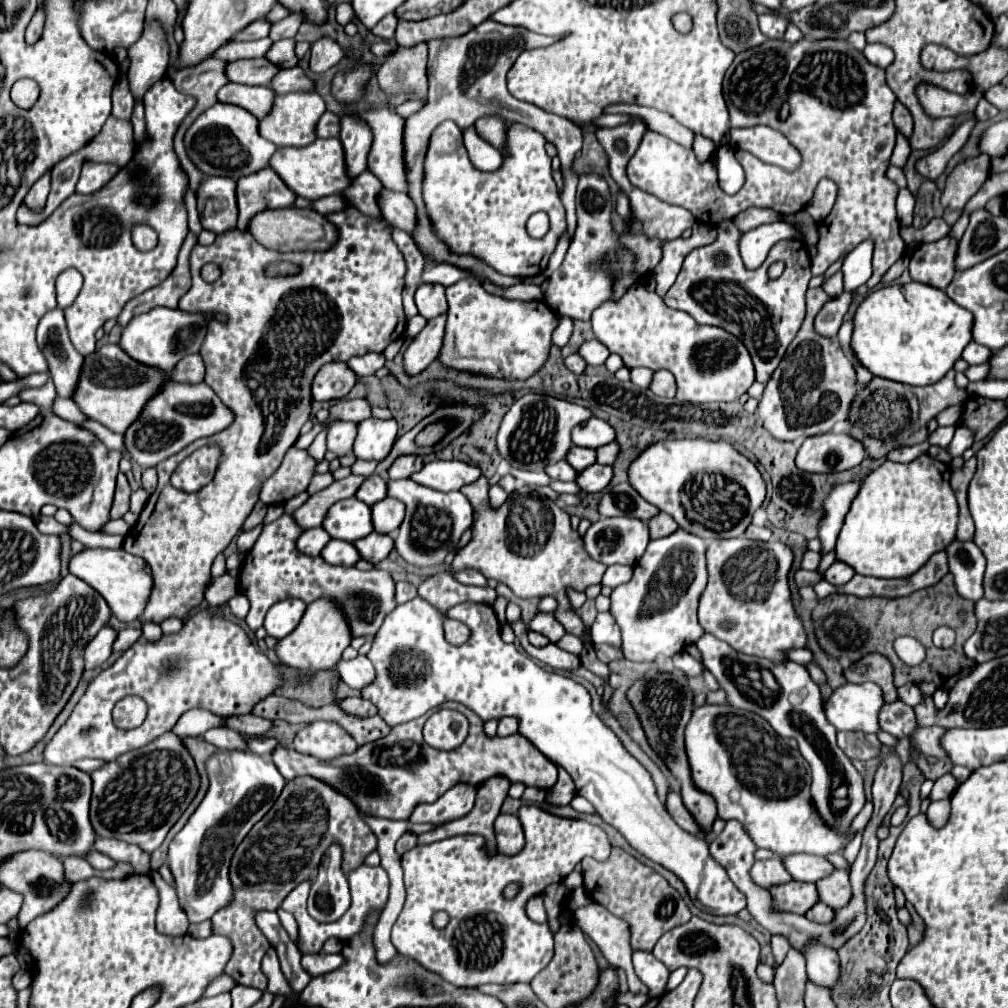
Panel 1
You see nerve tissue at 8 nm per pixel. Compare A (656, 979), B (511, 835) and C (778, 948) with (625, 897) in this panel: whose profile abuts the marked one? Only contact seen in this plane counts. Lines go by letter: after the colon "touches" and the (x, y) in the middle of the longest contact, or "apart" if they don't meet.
A: touches (642, 950)
B: apart
C: apart

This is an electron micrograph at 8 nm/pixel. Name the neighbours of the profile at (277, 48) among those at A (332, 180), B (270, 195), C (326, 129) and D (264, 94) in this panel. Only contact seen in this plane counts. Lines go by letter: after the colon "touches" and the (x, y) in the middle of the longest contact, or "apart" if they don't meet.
A: apart
B: apart
C: apart
D: apart

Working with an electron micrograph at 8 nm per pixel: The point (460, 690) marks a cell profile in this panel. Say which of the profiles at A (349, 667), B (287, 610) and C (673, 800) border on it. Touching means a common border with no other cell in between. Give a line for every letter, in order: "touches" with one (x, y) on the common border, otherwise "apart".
A: touches (374, 670)
B: apart
C: touches (677, 823)

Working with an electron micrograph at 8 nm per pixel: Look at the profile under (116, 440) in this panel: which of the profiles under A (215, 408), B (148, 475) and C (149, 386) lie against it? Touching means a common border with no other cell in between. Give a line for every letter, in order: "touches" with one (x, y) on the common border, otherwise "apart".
A: touches (124, 446)
B: apart
C: touches (105, 426)

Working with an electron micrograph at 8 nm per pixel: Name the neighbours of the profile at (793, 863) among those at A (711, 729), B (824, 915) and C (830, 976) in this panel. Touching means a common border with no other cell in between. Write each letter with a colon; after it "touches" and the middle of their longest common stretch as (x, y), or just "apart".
A: touches (805, 853)
B: apart
C: apart

